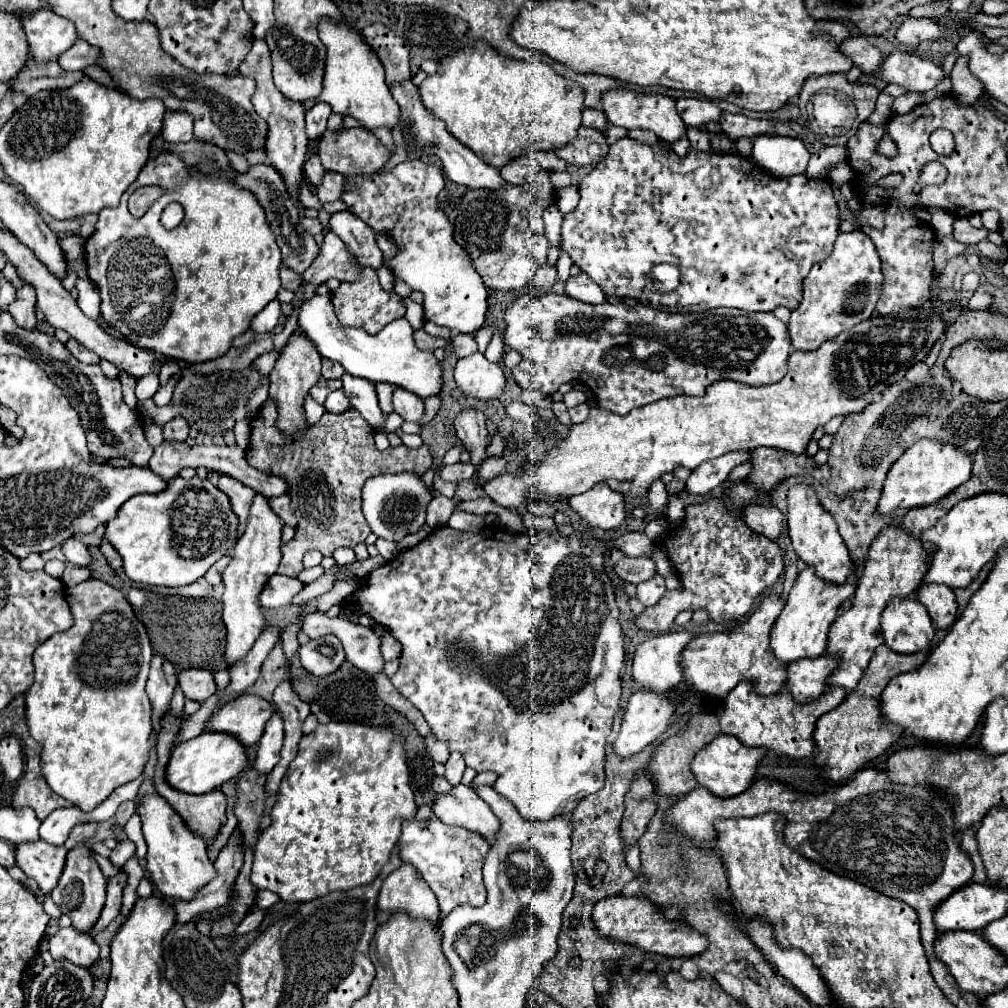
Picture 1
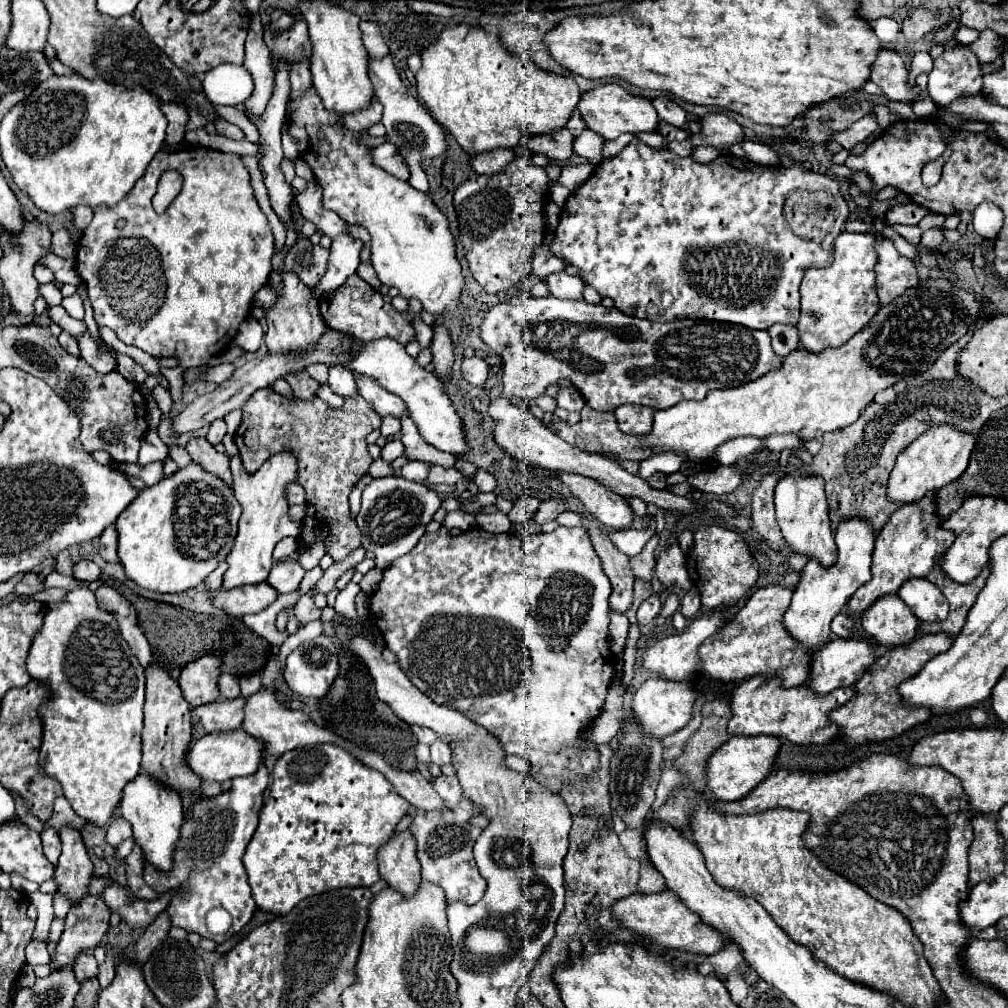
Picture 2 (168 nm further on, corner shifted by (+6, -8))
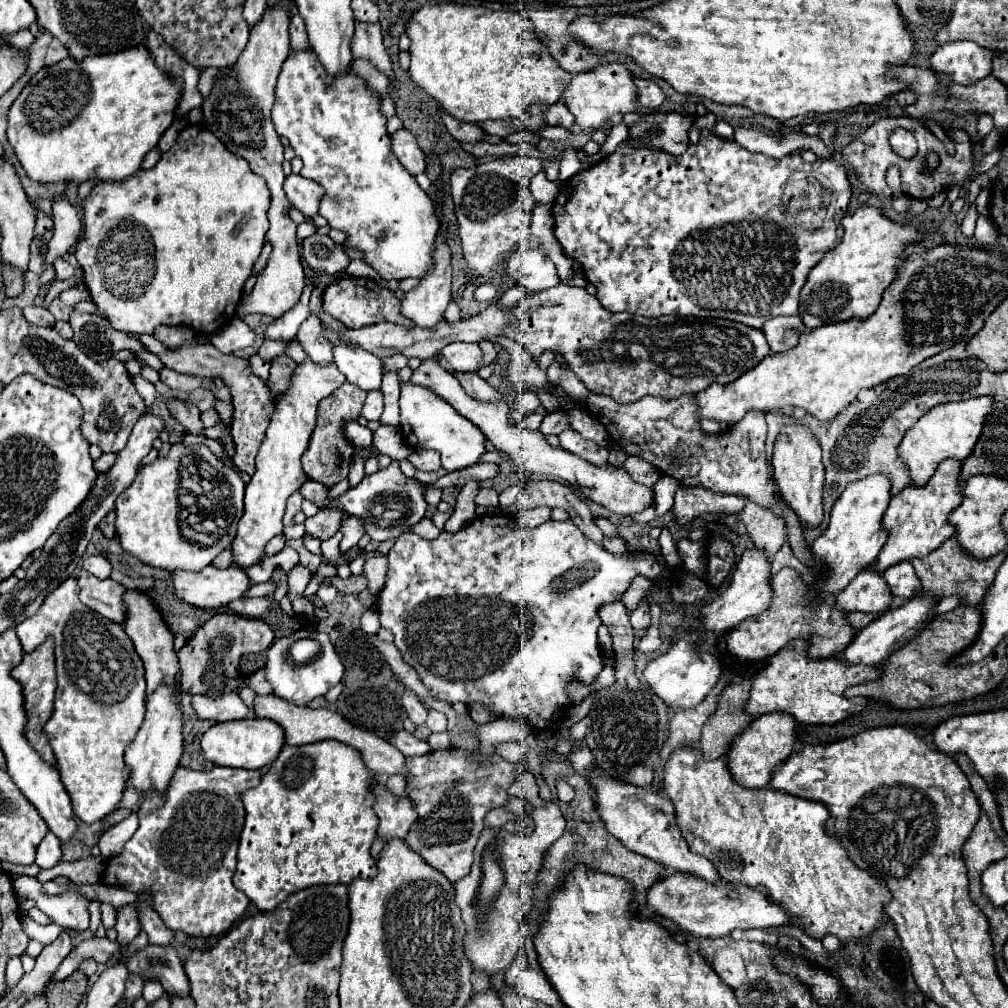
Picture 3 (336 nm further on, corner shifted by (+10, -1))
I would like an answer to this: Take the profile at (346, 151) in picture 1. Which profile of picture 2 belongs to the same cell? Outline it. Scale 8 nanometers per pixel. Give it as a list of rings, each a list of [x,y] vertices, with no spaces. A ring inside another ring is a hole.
[[[384,142],[376,148],[370,150],[370,156],[372,156],[372,162],[376,166],[380,166],[382,170],[386,170],[388,174],[400,178],[400,180],[408,180],[408,170],[406,170],[406,164],[402,162],[402,158],[398,156],[396,148],[390,144],[390,142]]]

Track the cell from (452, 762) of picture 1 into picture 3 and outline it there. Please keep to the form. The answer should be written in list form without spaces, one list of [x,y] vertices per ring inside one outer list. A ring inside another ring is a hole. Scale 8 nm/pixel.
[[[430,710],[426,719],[426,725],[431,732],[443,732],[447,729],[447,719],[443,713],[436,710]]]

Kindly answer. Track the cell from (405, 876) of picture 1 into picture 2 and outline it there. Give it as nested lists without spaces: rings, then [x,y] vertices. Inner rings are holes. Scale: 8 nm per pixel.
[[[410,832],[394,834],[378,852],[380,878],[398,890],[404,898],[412,898],[420,886],[420,862],[416,860],[416,842]]]

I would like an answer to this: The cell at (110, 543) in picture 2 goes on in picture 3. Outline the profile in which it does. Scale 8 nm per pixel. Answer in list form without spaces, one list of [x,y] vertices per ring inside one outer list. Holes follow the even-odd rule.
[[[110,511],[102,521],[100,521],[100,531],[106,535],[106,537],[114,537],[116,535],[116,529],[114,529],[114,519],[116,519],[116,513]]]

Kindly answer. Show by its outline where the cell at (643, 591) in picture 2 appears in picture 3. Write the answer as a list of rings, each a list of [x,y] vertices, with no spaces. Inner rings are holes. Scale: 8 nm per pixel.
[[[595,517],[595,523],[596,525],[601,529],[603,534],[609,538],[612,537],[620,537],[618,533],[618,529],[608,521],[608,519],[603,518],[603,517]]]

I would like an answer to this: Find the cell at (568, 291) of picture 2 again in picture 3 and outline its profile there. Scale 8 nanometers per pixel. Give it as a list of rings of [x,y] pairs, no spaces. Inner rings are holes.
[[[540,245],[512,253],[506,261],[506,275],[528,291],[542,291],[560,283],[552,259]]]

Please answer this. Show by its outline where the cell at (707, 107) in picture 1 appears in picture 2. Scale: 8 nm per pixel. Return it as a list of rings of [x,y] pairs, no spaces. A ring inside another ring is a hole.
[[[656,98],[652,100],[660,120],[672,124],[672,126],[678,126],[678,128],[684,128],[686,126],[686,112],[674,102],[674,100],[668,100],[668,98]]]

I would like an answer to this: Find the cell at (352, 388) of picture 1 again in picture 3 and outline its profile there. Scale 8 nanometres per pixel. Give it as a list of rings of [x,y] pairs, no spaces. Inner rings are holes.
[[[310,315],[298,329],[298,341],[304,347],[304,351],[318,363],[330,363],[332,361],[332,351],[330,343],[326,337],[322,337],[322,327],[320,319]]]

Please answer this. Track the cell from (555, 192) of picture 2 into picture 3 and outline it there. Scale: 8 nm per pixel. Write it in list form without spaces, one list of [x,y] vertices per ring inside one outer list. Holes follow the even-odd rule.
[[[566,145],[562,155],[560,155],[560,181],[570,179],[572,175],[576,175],[582,169],[582,163],[578,159],[578,151],[572,145]]]

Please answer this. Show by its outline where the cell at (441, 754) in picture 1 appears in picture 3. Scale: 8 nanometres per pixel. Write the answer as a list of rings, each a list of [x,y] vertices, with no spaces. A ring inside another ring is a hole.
[[[410,689],[404,691],[404,695],[402,695],[402,705],[404,705],[408,717],[410,717],[416,725],[422,725],[422,723],[426,721],[428,709],[422,705],[422,701],[418,699],[418,695],[416,695],[414,691],[410,691]]]

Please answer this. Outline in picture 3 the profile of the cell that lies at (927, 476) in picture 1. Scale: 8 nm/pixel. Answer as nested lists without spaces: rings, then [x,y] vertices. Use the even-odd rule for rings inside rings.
[[[978,397],[968,401],[954,401],[954,403],[942,403],[936,405],[928,415],[922,415],[922,419],[908,431],[908,435],[902,439],[898,451],[902,455],[902,461],[908,465],[912,481],[916,485],[924,485],[934,475],[940,461],[954,457],[964,461],[970,451],[974,451],[974,443],[978,441],[978,435],[982,435],[982,427],[986,423],[986,415],[992,411],[994,399],[992,397]]]

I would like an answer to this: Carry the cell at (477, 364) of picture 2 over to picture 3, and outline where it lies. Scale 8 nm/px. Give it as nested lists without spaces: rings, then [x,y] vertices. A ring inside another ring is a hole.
[[[454,341],[454,343],[448,343],[440,353],[450,361],[452,369],[458,369],[458,371],[478,371],[482,363],[482,351],[478,343]]]

